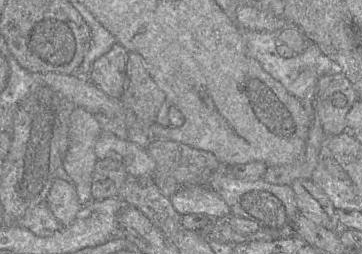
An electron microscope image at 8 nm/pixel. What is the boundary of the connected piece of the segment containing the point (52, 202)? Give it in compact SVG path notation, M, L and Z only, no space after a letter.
M55 178L45 202L62 227L69 226L82 207L75 187L59 178Z

